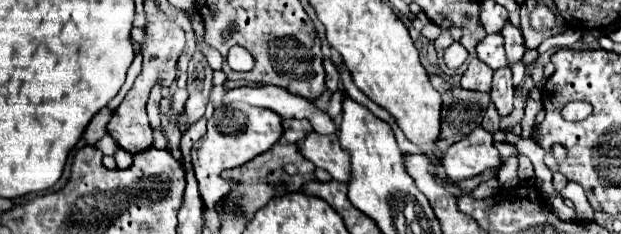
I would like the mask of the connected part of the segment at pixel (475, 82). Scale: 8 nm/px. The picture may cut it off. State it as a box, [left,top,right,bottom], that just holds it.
[461,57,493,93]

